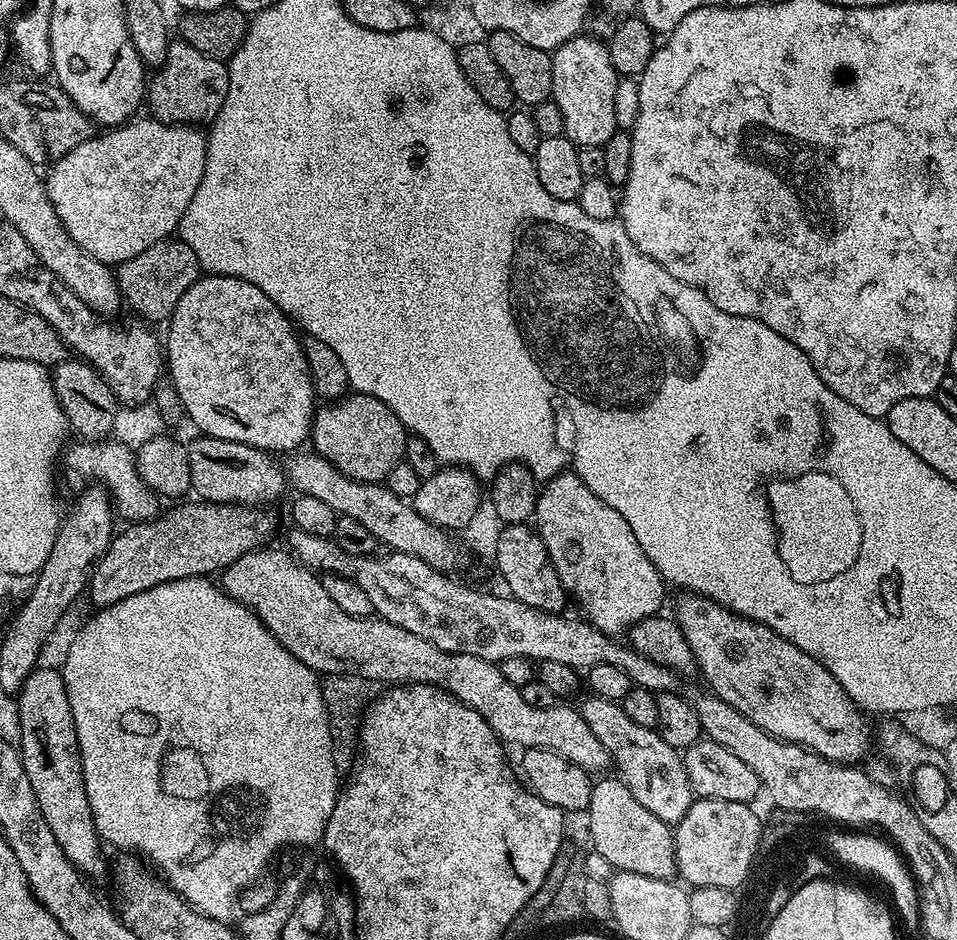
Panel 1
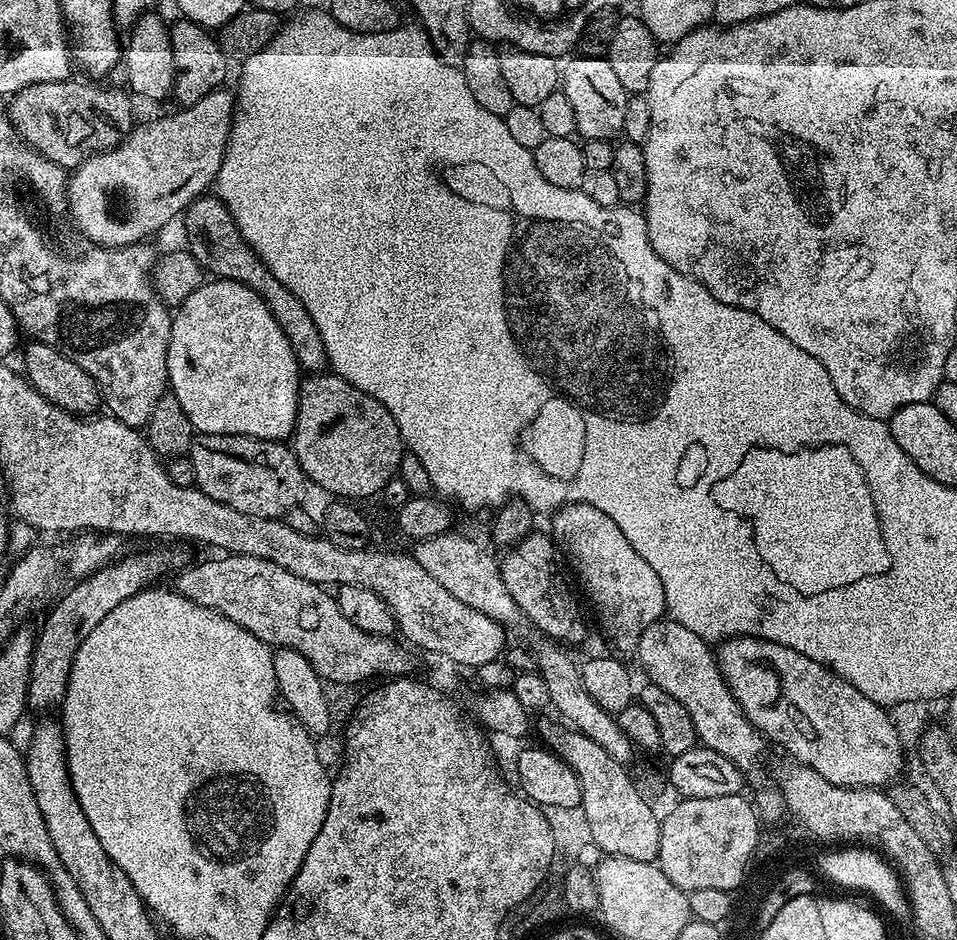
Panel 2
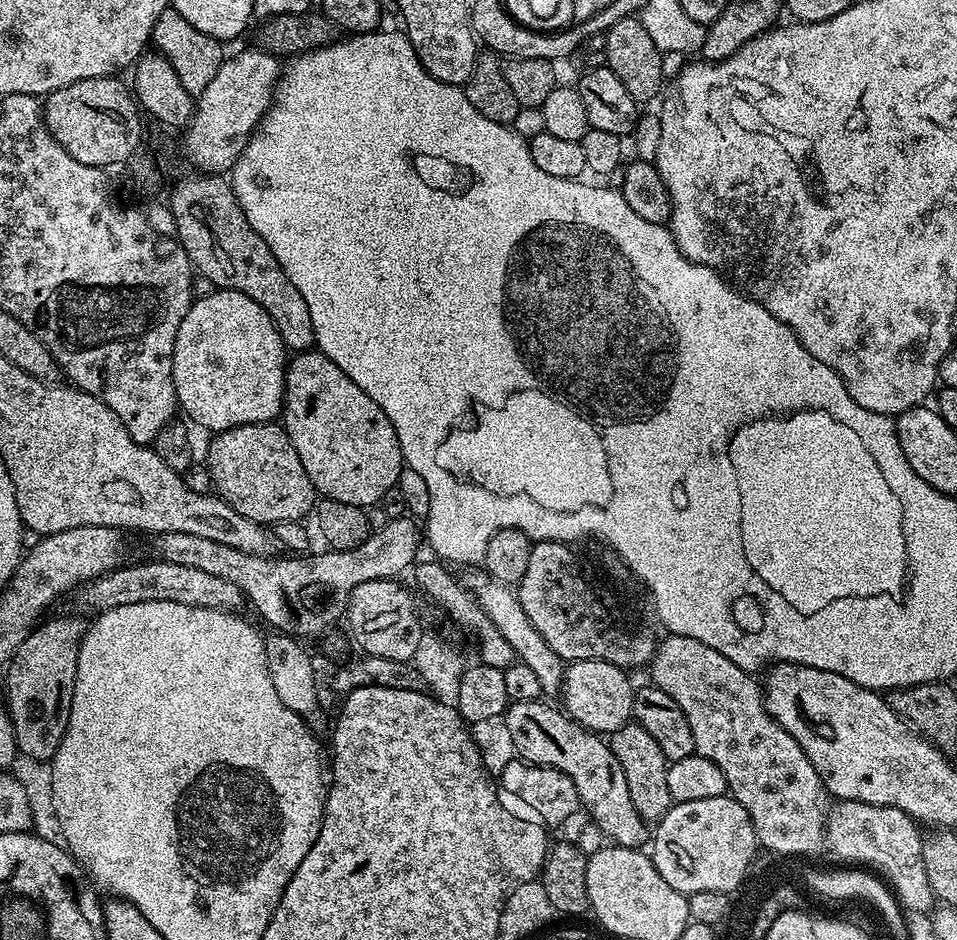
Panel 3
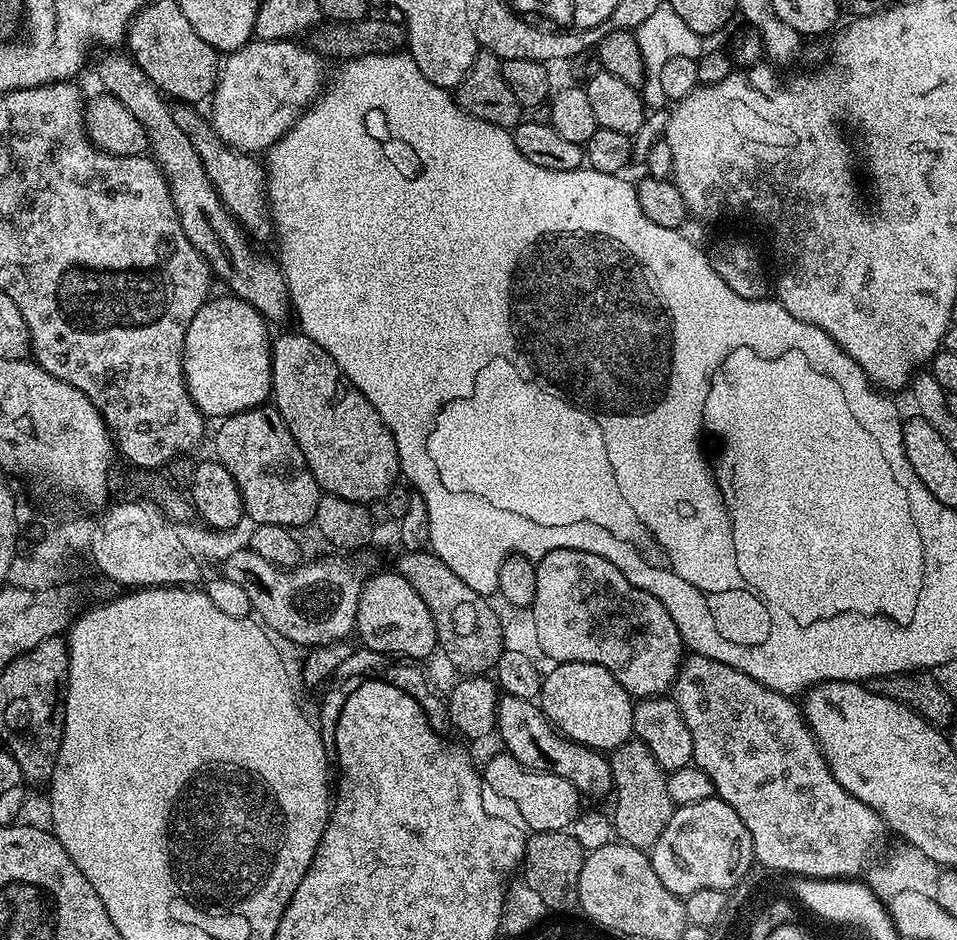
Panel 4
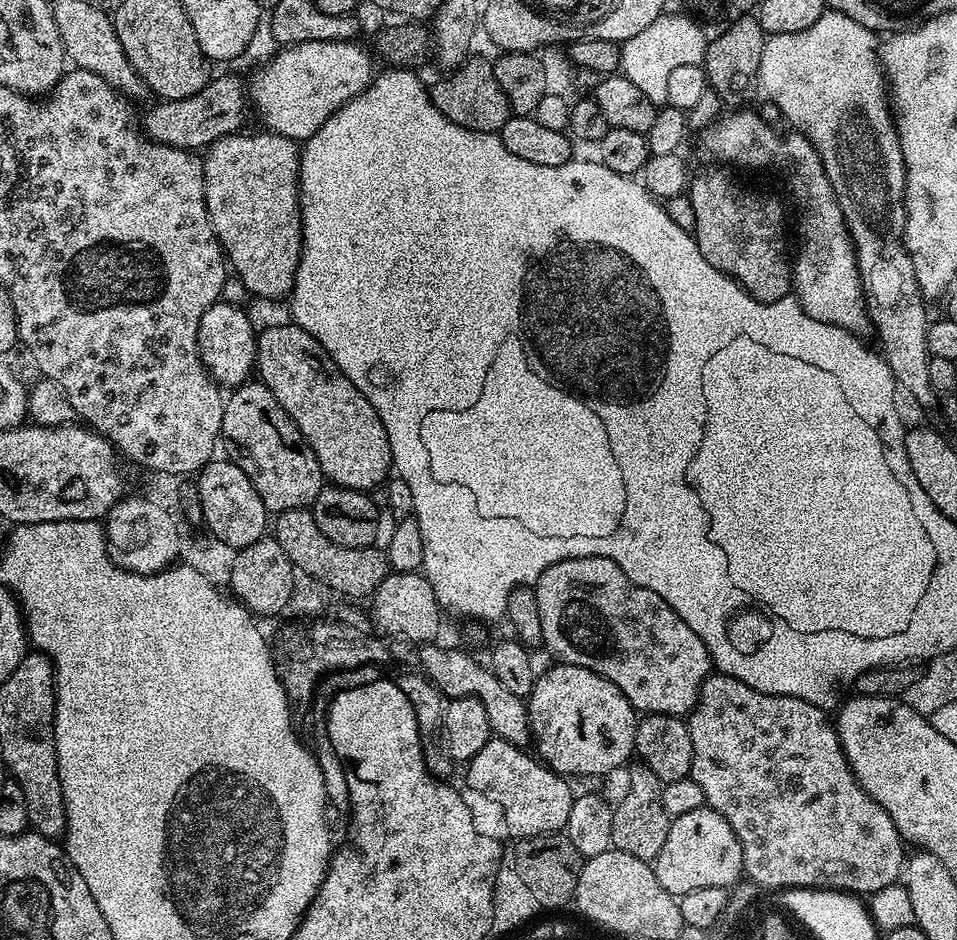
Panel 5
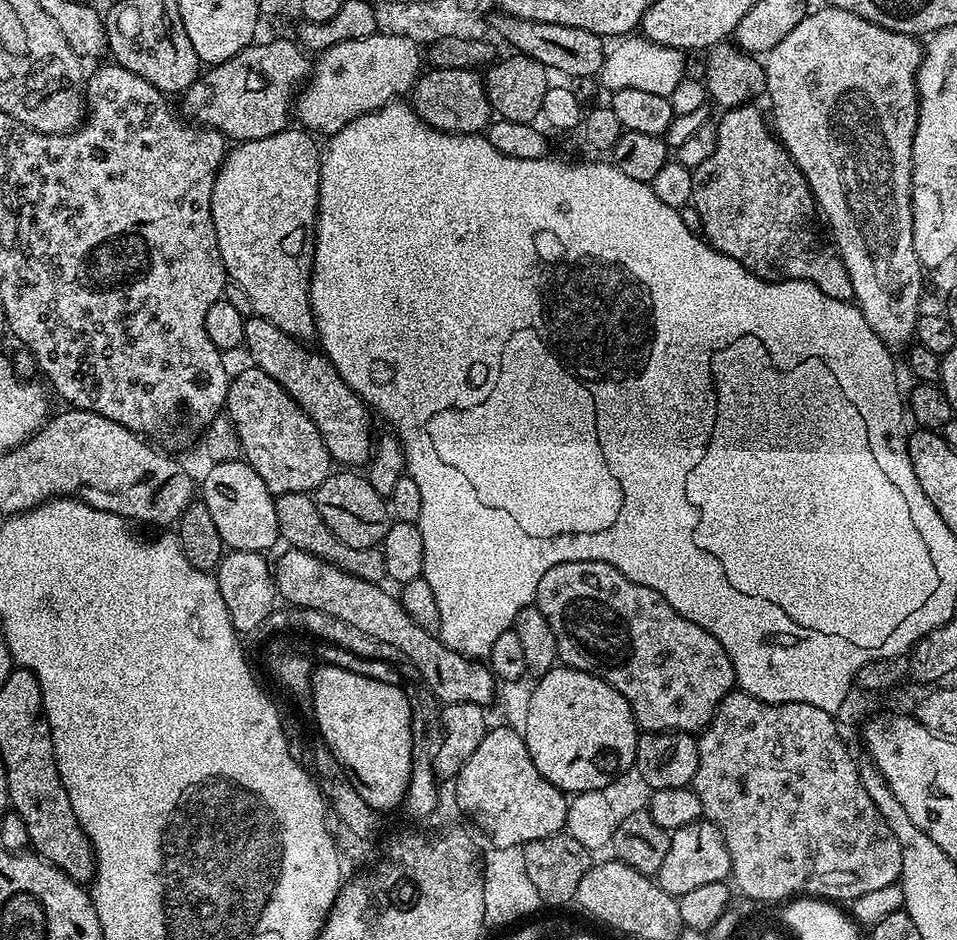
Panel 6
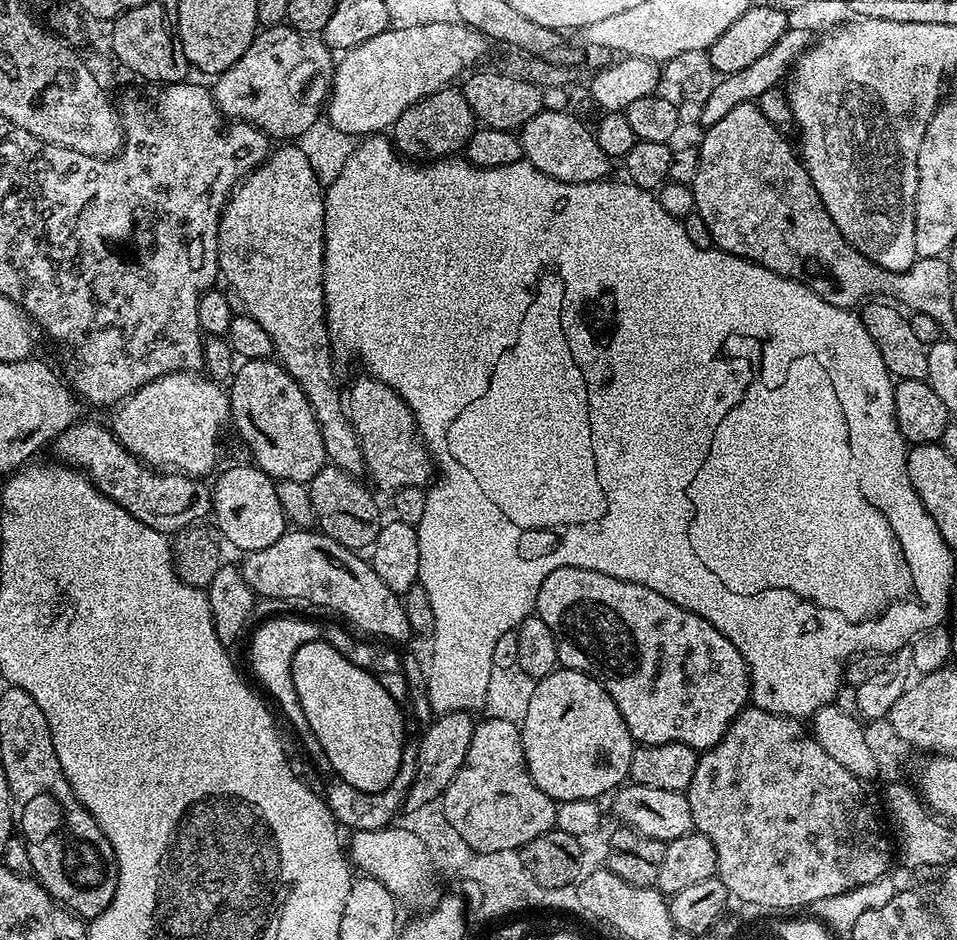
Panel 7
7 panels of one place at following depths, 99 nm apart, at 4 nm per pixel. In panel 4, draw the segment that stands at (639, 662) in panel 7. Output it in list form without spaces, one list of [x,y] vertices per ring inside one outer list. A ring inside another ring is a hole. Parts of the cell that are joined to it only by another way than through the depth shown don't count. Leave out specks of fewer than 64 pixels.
[[[550,550],[550,554],[535,561],[535,566],[538,586],[534,589],[531,611],[545,655],[557,664],[586,662],[602,666],[618,678],[633,698],[663,696],[669,691],[667,688],[675,685],[686,660],[684,640],[678,634],[678,626],[674,626],[674,618],[670,618],[666,606],[654,594],[638,590],[614,562],[586,550]]]

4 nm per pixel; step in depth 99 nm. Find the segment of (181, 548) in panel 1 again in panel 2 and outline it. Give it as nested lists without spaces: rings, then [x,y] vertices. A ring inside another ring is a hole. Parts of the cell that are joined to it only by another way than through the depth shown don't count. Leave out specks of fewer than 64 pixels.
[[[152,548],[149,552],[136,552],[125,554],[115,564],[107,564],[102,570],[84,580],[79,580],[63,593],[47,609],[43,617],[44,625],[36,637],[36,649],[32,655],[32,673],[30,674],[30,686],[28,687],[28,708],[31,711],[48,714],[51,708],[59,709],[64,703],[64,695],[68,689],[70,670],[74,666],[74,658],[90,630],[114,610],[126,598],[151,588],[164,575],[175,573],[185,567],[186,559],[176,548]]]

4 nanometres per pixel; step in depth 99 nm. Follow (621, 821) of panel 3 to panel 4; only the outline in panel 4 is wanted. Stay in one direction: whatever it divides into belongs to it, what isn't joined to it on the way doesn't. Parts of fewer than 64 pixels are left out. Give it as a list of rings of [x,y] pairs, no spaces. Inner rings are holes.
[[[501,695],[496,707],[495,731],[499,733],[503,751],[508,752],[518,763],[527,768],[553,772],[558,774],[558,778],[566,778],[566,782],[570,782],[581,797],[604,796],[613,791],[609,757],[603,752],[582,748],[567,740],[552,727],[552,723],[533,701]]]

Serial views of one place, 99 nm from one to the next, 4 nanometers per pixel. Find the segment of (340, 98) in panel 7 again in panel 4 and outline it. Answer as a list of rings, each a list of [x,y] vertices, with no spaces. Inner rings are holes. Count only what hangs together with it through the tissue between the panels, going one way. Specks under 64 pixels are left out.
[[[253,39],[236,52],[227,53],[222,60],[222,71],[220,79],[216,81],[216,90],[210,97],[210,123],[218,139],[223,144],[249,154],[260,154],[271,148],[295,126],[305,108],[313,104],[320,95],[326,84],[324,64],[325,61],[311,47],[303,48],[300,42],[292,40]]]

